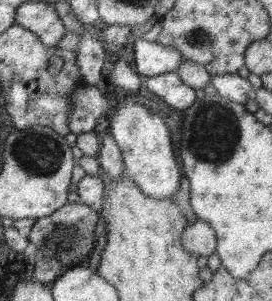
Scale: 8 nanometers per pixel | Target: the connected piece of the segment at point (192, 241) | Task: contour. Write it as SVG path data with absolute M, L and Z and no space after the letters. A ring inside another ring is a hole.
M202 219L188 222L181 234L183 249L196 256L209 257L216 251L217 238L215 230Z

